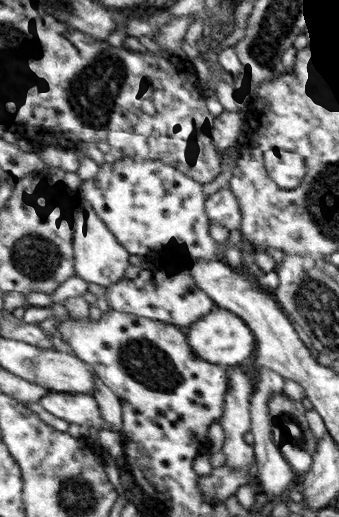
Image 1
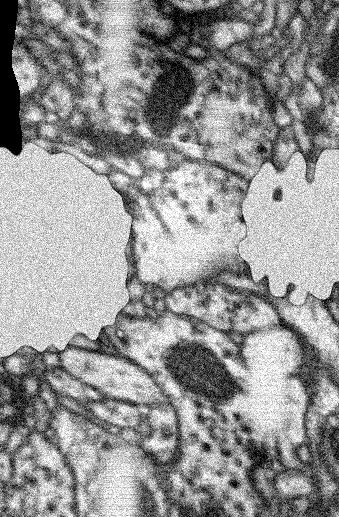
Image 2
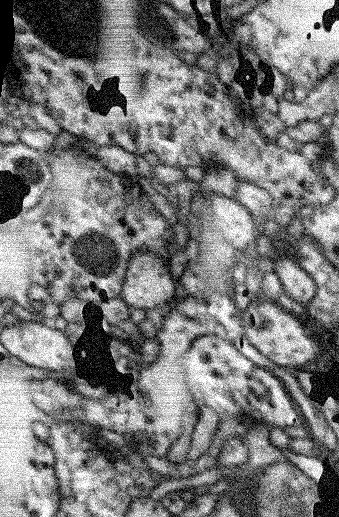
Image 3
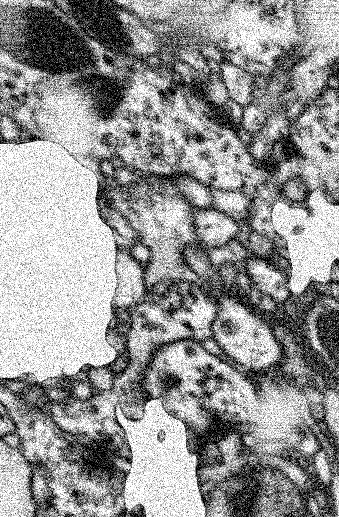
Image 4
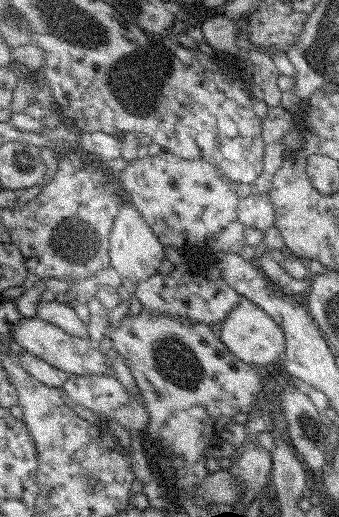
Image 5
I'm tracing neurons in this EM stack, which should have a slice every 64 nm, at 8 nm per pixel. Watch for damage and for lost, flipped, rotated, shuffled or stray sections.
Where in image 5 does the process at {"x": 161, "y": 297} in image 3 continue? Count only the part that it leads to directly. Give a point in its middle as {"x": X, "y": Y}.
{"x": 136, "y": 252}

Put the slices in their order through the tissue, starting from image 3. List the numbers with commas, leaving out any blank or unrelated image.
3, 4, 5, 1, 2

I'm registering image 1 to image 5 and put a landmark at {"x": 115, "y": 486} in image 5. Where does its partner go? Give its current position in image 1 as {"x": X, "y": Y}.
{"x": 102, "y": 498}

